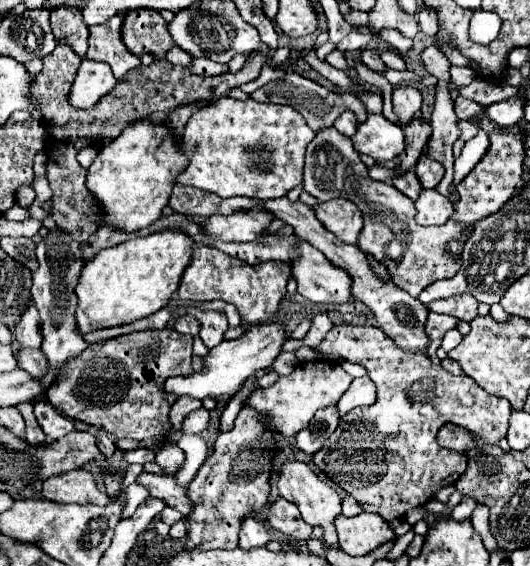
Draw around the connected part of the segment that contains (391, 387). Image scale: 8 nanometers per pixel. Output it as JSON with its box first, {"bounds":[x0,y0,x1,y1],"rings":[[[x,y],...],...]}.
{"bounds":[313,324,511,522],"rings":[[[339,324],[333,326],[323,342],[313,348],[313,352],[323,354],[339,354],[349,362],[361,364],[367,368],[367,376],[373,382],[379,382],[379,396],[373,406],[355,408],[341,416],[337,430],[325,440],[323,448],[313,454],[313,464],[327,474],[337,486],[349,492],[365,512],[375,512],[383,516],[387,522],[395,518],[403,518],[407,510],[415,506],[423,506],[437,494],[439,488],[453,484],[465,472],[465,454],[455,450],[447,450],[439,446],[437,432],[443,424],[451,422],[469,430],[479,444],[497,444],[507,436],[511,406],[505,398],[497,398],[487,394],[475,380],[469,376],[453,376],[441,364],[433,364],[425,354],[407,354],[399,350],[393,340],[389,340],[379,328],[375,326],[355,326],[355,324]]]}

